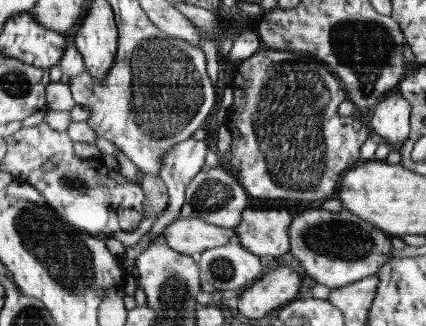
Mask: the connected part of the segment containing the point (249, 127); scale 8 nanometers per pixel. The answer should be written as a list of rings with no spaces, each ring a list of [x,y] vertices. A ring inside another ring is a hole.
[[[268,49],[256,52],[239,63],[234,63],[232,71],[229,74],[229,80],[229,85],[232,87],[232,93],[234,94],[234,102],[225,118],[226,126],[232,134],[232,144],[229,151],[232,156],[230,165],[232,165],[234,177],[245,187],[250,197],[254,197],[255,199],[300,201],[300,203],[306,203],[307,201],[310,201],[310,203],[312,201],[324,202],[335,199],[336,195],[340,192],[343,174],[348,172],[348,169],[352,169],[352,167],[358,166],[361,163],[360,149],[367,138],[370,137],[370,130],[368,128],[360,125],[353,118],[342,118],[338,114],[338,105],[347,99],[347,92],[341,86],[339,79],[312,54]]]

